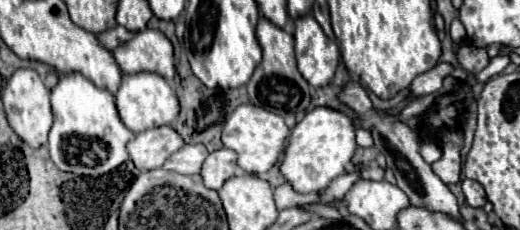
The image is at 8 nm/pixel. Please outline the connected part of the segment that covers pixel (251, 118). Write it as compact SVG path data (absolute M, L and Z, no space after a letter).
M252 103L238 105L234 113L228 117L228 121L224 123L224 131L222 131L224 147L238 153L238 165L246 173L266 173L268 169L272 169L274 163L278 161L280 151L284 149L286 137L288 137L288 127L284 119L262 107L254 107Z

